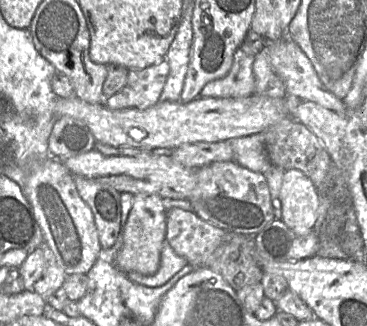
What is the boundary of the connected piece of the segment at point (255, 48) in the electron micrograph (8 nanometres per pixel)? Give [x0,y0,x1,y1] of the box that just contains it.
[200,30,266,98]

